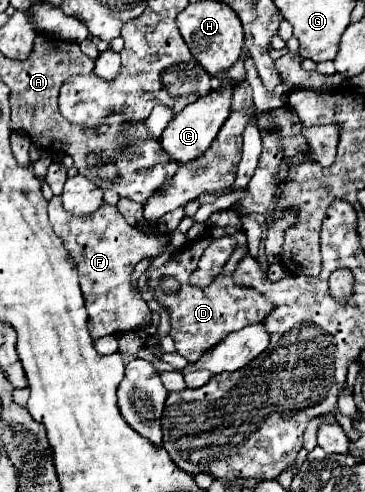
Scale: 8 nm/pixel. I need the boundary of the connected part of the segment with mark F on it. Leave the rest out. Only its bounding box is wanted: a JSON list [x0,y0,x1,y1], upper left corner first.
[49,195,169,339]

